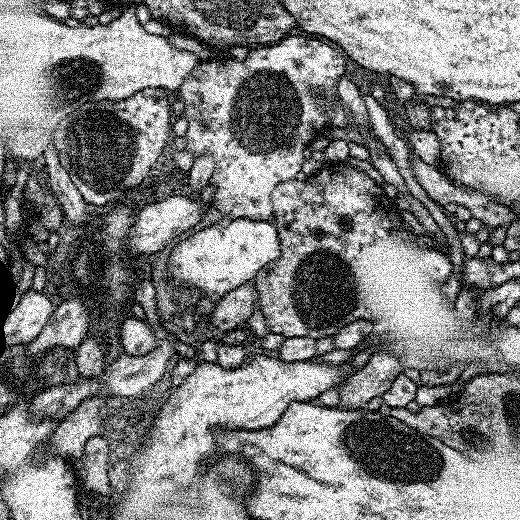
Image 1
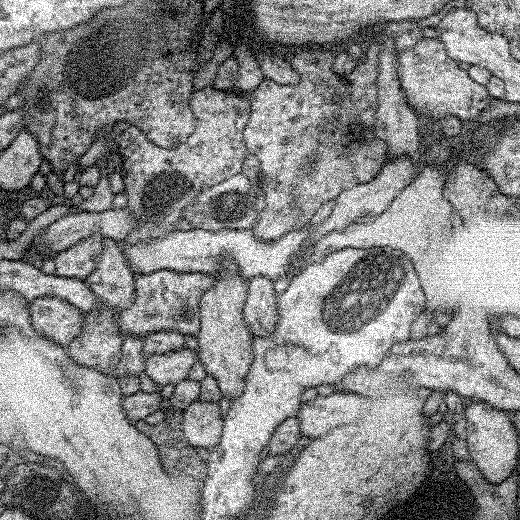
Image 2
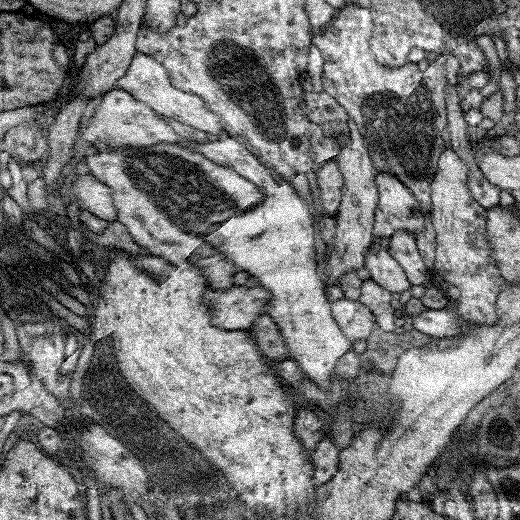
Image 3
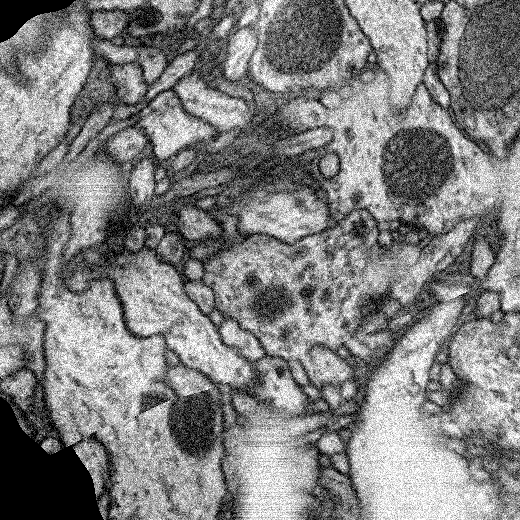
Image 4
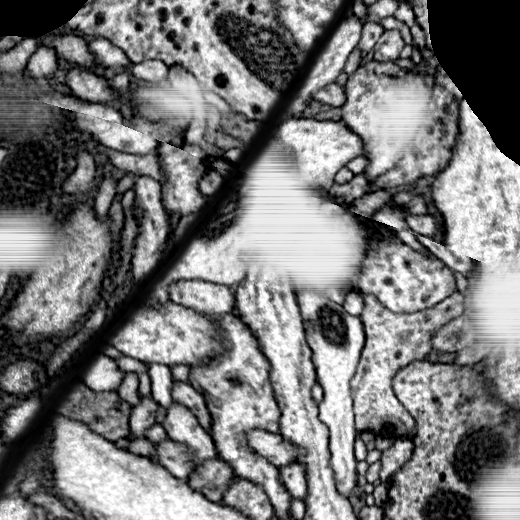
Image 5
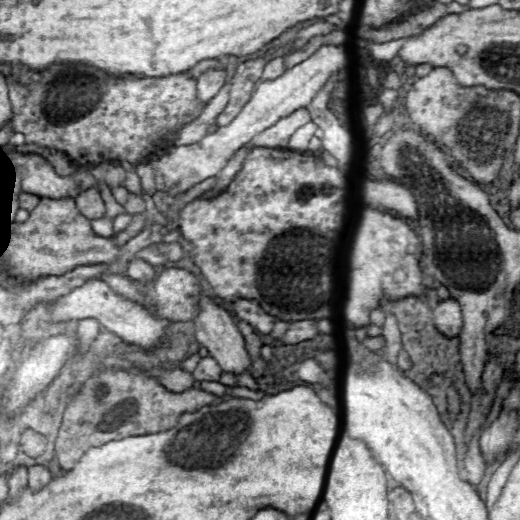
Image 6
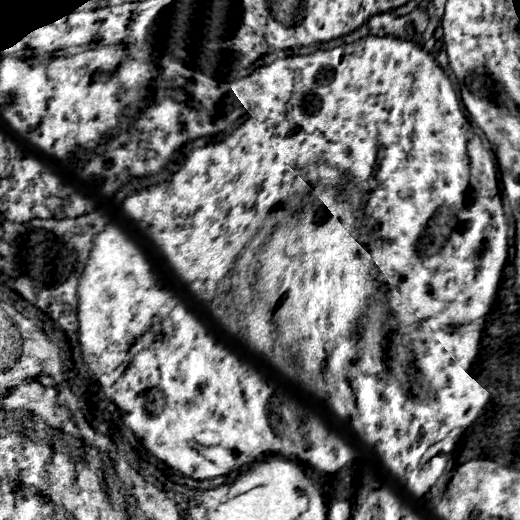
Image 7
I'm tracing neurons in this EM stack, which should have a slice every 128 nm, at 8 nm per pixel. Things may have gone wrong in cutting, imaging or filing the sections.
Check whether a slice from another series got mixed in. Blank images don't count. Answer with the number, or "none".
7

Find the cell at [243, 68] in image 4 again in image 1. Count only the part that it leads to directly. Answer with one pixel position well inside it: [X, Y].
[75, 206]

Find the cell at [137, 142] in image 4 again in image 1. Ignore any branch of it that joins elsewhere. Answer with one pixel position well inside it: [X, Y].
[90, 354]

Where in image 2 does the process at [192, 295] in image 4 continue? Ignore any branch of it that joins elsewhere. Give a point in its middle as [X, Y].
[143, 404]

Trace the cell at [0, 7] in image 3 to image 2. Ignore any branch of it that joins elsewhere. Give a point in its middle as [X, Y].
[466, 42]

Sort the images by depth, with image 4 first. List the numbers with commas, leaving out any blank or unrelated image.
4, 1, 6, 5, 2, 3

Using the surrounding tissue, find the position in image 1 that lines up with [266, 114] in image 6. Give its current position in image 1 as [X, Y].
[357, 129]

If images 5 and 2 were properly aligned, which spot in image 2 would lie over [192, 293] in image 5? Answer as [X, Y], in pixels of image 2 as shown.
[276, 326]

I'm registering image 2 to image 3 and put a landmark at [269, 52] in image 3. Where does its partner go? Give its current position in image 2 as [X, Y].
[285, 137]

